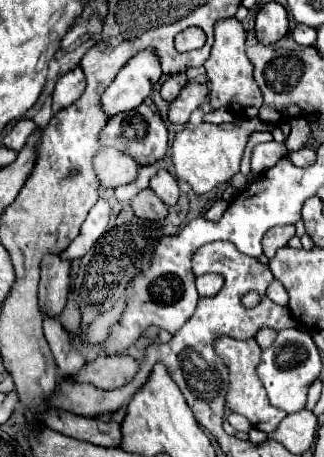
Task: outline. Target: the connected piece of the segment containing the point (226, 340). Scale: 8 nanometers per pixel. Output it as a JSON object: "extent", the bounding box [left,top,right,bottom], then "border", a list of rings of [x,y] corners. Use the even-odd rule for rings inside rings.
{"extent":[215,335,287,433],"border":[[[223,335],[223,337],[215,339],[215,353],[223,359],[223,363],[229,369],[229,387],[227,387],[227,395],[225,395],[227,409],[245,415],[255,429],[261,429],[265,433],[273,433],[287,413],[283,413],[281,409],[273,407],[267,401],[267,393],[263,389],[263,383],[255,377],[255,365],[259,363],[259,353],[261,353],[261,347],[257,345],[257,341],[253,337],[239,341],[239,339]]]}

